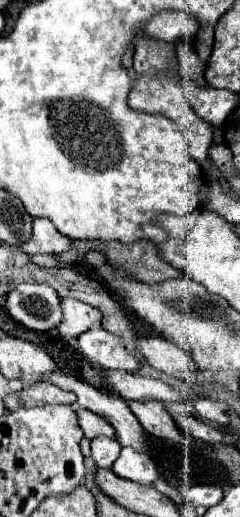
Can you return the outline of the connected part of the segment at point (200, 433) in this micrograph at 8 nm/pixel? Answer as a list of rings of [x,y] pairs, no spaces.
[[[180,416],[176,418],[176,422],[190,434],[194,436],[196,440],[202,440],[202,442],[210,442],[210,444],[222,444],[224,442],[224,436],[218,428],[212,428],[210,424],[198,420],[196,416]]]

